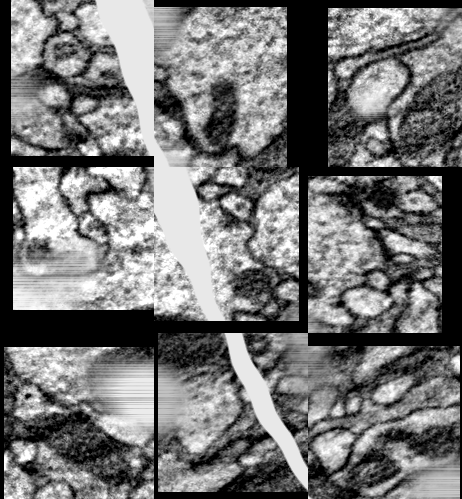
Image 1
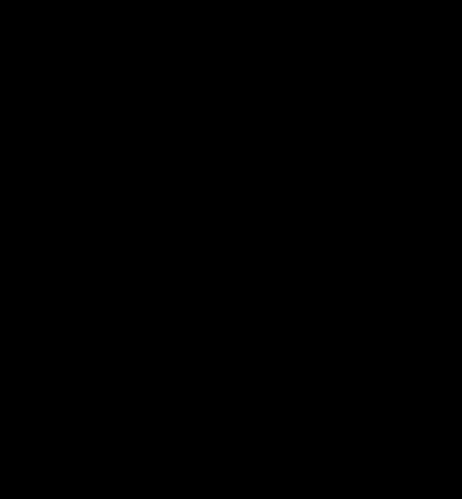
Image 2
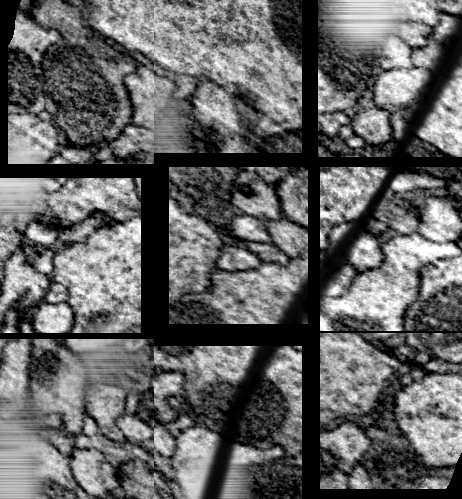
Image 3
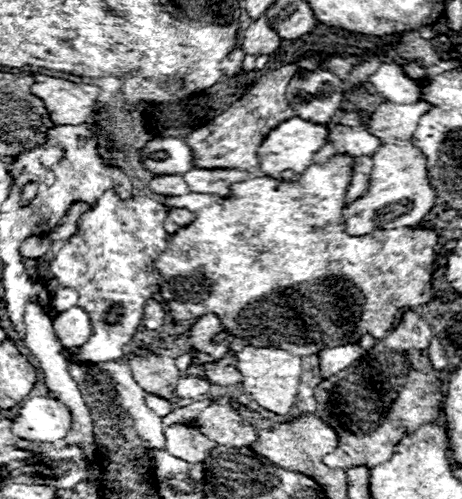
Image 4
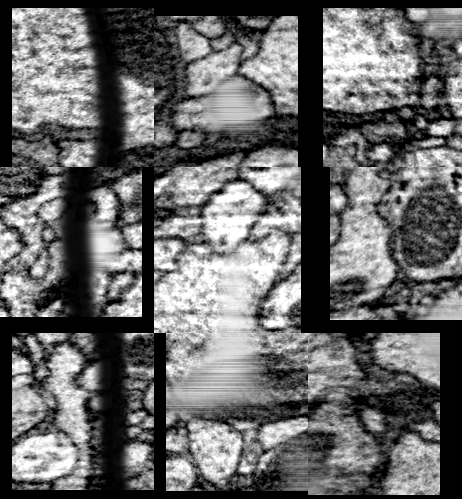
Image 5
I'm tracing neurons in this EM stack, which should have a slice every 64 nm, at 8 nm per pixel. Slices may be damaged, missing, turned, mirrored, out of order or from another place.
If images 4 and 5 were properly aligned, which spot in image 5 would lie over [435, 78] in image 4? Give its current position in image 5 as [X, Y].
[408, 157]

